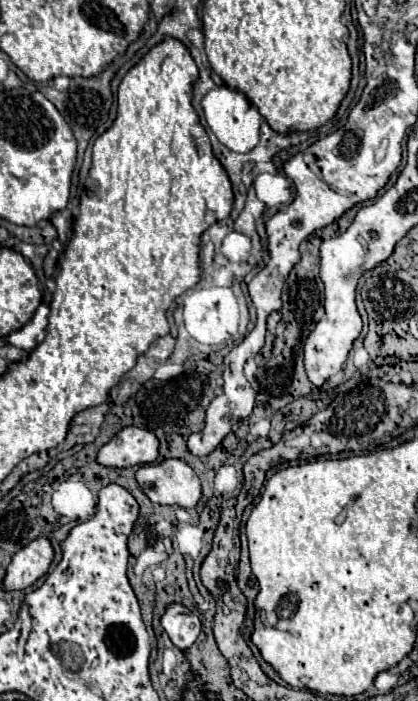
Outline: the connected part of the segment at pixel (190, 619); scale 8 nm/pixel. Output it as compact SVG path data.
M168 604L162 618L162 628L178 648L192 646L200 634L200 620L182 604Z

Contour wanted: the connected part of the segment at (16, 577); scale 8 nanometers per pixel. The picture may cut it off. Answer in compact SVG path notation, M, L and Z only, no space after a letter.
M38 536L20 552L14 554L4 578L4 590L28 588L48 572L52 558L54 558L54 548L50 538Z

